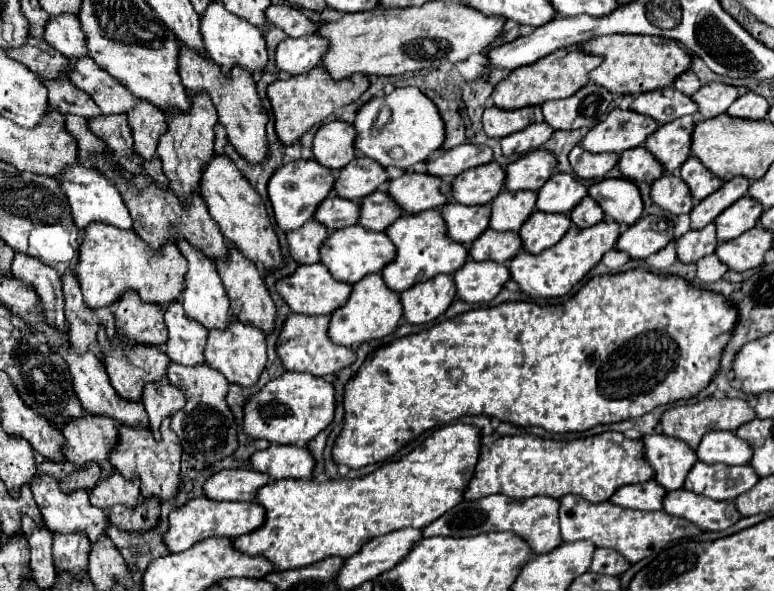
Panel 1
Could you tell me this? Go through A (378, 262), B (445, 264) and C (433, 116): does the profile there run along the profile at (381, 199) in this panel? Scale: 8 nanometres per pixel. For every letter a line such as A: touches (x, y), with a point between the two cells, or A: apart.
A: touches (370, 229)
B: touches (394, 221)
C: apart

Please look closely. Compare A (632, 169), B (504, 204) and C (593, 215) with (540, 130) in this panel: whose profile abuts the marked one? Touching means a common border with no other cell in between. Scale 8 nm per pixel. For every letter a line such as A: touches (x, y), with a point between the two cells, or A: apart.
A: apart
B: apart
C: apart

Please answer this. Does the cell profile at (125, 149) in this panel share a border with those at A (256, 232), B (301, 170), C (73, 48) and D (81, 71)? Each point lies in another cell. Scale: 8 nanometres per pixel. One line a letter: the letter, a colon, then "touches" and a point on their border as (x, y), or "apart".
A: apart
B: apart
C: apart
D: touches (114, 114)

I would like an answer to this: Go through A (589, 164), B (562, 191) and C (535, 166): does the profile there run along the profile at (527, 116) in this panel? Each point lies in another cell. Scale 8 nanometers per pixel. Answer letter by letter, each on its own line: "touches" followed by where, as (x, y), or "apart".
A: apart
B: apart
C: apart

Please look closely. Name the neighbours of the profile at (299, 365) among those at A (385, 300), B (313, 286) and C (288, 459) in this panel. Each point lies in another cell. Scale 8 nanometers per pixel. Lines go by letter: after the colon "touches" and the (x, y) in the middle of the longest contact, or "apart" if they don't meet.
A: touches (333, 340)
B: touches (310, 314)
C: apart

